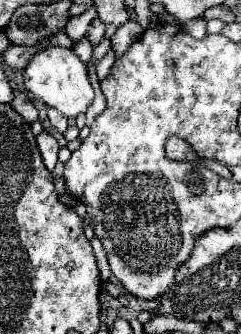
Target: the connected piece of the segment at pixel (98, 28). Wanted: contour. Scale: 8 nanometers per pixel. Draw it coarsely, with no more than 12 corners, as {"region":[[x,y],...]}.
{"region":[[94,19],[86,33],[92,45],[104,37],[106,25]]}

